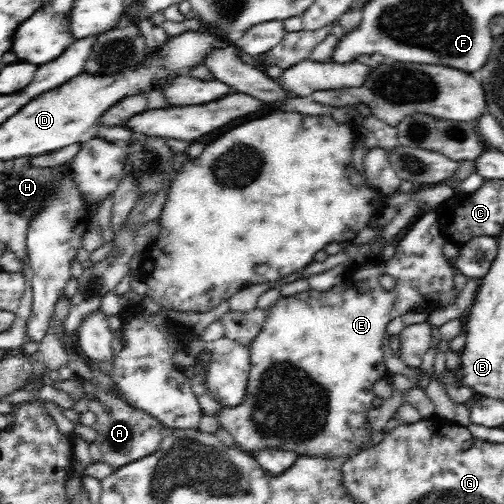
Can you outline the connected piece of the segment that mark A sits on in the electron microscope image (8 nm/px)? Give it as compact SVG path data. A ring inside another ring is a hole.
M95 370L94 374L97 376L99 387L96 388L97 400L90 402L89 410L97 415L97 421L91 427L98 435L96 443L102 452L103 462L116 470L144 456L154 454L163 437L161 422L156 417L116 399L114 395L106 395L103 390L114 383L111 376L104 377Z

